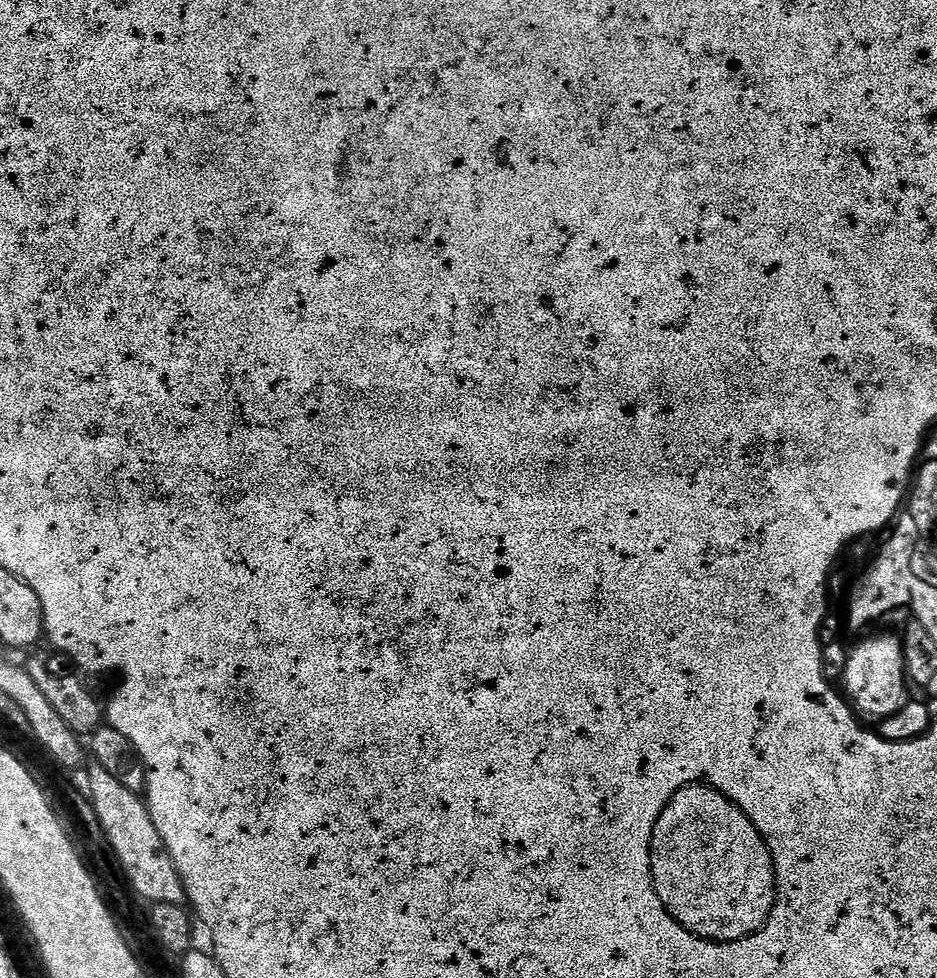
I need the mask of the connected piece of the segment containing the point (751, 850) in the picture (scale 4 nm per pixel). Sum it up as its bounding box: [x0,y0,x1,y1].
[652,784,776,942]

